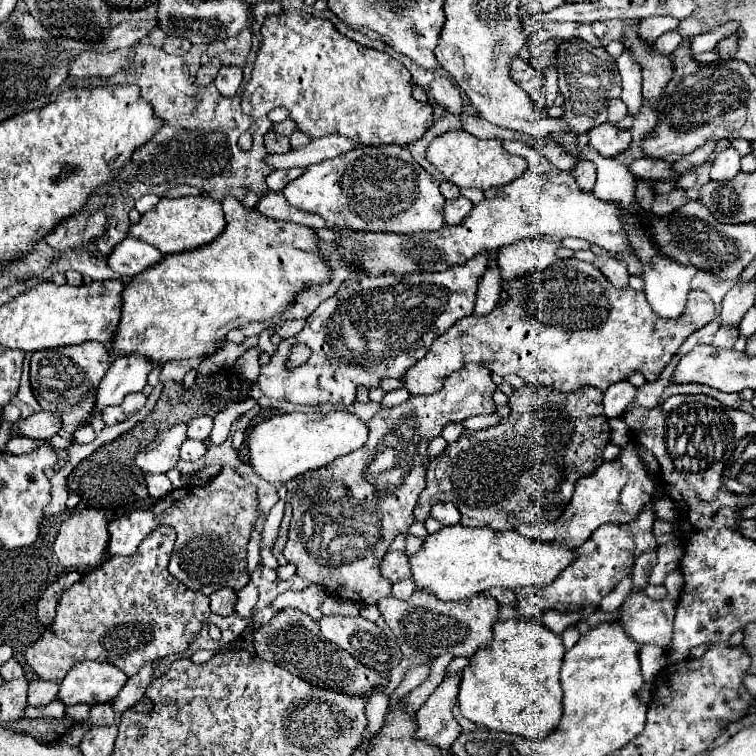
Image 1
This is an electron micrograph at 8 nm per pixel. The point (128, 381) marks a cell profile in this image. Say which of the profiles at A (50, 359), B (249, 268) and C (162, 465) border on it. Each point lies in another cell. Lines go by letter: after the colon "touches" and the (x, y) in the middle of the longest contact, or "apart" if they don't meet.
A: touches (97, 388)
B: touches (139, 354)
C: apart

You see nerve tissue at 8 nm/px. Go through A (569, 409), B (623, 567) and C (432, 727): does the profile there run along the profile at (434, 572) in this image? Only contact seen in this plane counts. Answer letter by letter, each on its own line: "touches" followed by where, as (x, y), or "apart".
A: touches (486, 527)
B: touches (553, 580)
C: apart

